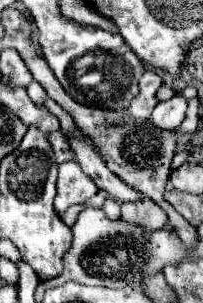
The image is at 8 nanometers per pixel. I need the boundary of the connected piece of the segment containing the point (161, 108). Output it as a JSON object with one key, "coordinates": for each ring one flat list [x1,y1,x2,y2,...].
{"coordinates":[[175,95,173,99,169,101,163,101,159,103,155,109,153,109,153,115,151,115,151,125,159,127,159,129,167,129,167,131,175,131,181,121,185,119,185,111,187,111,187,101,179,95]]}

